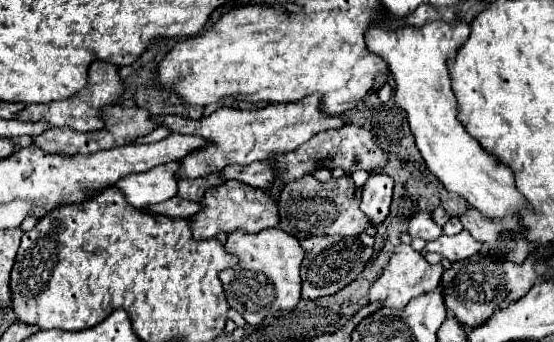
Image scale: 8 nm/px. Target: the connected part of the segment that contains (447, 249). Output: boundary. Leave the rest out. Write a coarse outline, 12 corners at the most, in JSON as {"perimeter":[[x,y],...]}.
{"perimeter":[[468,230],[426,244],[450,262],[466,260],[482,248]]}

